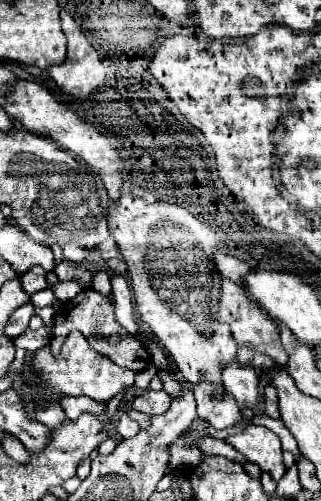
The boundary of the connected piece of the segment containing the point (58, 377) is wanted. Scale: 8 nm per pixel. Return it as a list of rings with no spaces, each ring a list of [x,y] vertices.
[[[72,331],[66,337],[62,345],[62,353],[58,357],[52,357],[48,345],[38,349],[34,355],[34,369],[42,373],[42,395],[40,397],[50,399],[50,401],[58,401],[62,395],[86,395],[94,401],[106,403],[114,395],[124,391],[126,387],[134,385],[134,371],[124,369],[116,365],[114,361],[110,361],[106,355],[96,353],[88,345],[84,335],[78,331]]]

